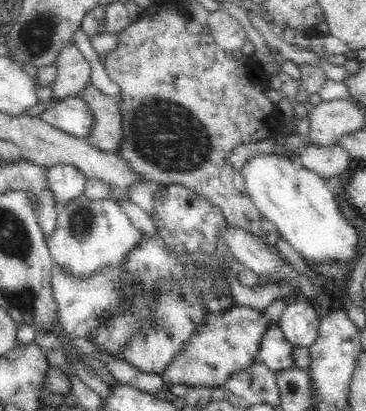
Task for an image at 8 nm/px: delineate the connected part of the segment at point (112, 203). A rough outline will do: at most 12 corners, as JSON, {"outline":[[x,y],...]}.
{"outline":[[111,197],[58,210],[47,242],[73,273],[125,262],[147,233]]}

